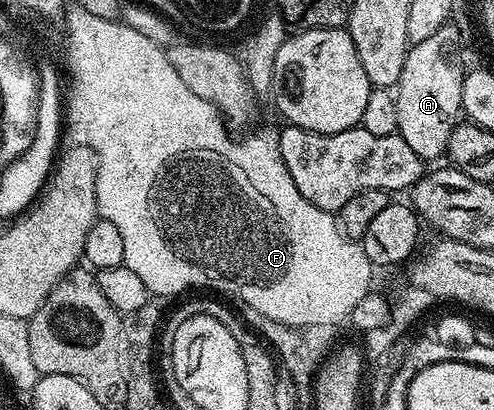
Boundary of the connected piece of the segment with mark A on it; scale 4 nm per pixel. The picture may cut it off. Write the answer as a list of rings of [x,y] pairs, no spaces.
[[[442,26],[429,40],[421,40],[421,44],[408,49],[395,94],[398,134],[425,160],[446,155],[451,129],[460,121],[463,109],[465,67],[459,55],[459,34],[453,26]]]

